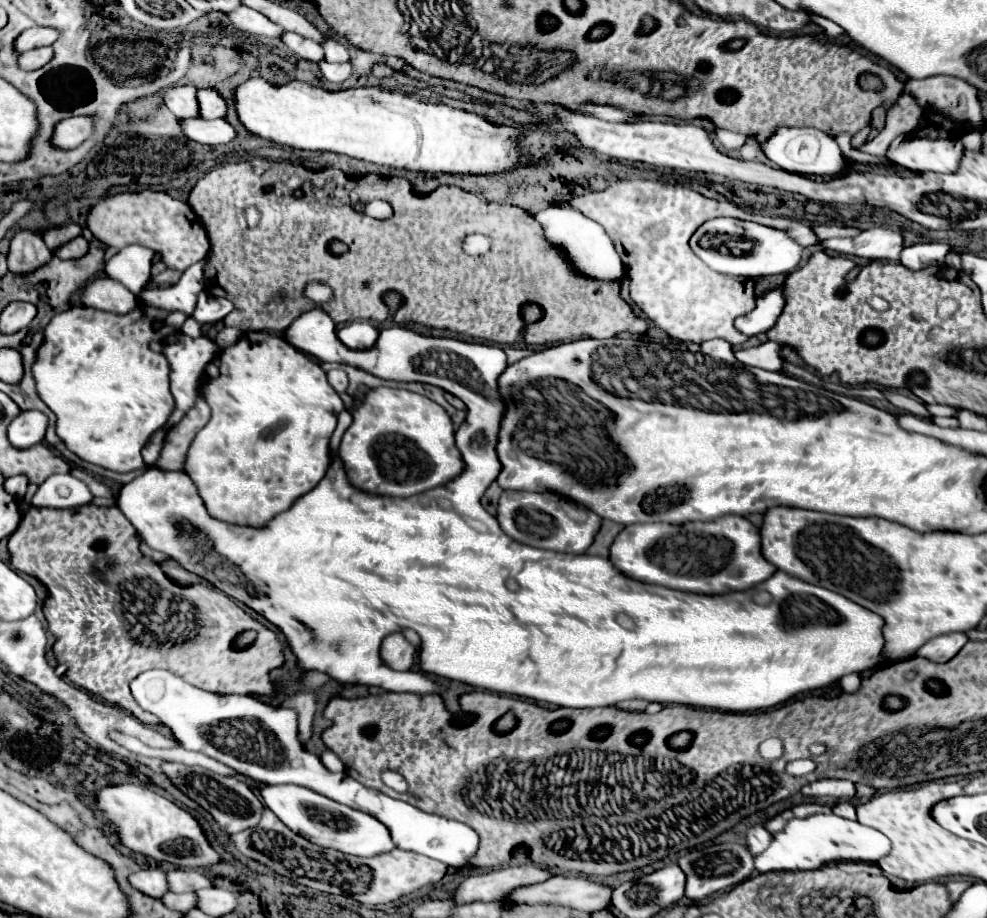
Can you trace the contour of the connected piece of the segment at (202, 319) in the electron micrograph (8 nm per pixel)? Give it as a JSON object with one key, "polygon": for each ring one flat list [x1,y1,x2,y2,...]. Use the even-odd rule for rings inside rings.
{"polygon":[[201,292,199,296,199,308,193,312,193,318,199,324,215,324,223,320,233,310,233,304,227,298,215,298,207,292]]}

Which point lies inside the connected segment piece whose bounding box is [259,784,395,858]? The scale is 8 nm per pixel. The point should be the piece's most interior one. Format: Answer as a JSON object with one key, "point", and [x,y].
{"point":[323,821]}

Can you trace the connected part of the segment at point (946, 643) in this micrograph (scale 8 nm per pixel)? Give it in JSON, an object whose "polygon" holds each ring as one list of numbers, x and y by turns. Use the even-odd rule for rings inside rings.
{"polygon":[[943,634,943,636,935,636,933,640,929,640,925,646,921,646,915,656,927,658,931,662,937,664,945,664,949,662,965,644,969,642,967,634]]}

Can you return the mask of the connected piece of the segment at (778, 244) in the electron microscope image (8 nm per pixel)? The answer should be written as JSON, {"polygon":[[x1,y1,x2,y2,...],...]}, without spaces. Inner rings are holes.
{"polygon":[[715,218,707,220,691,238,691,250,715,272,721,274,733,274,733,276,745,276,745,278,763,278,763,276,773,276,773,274,789,274,799,268,801,258,803,258,803,246,793,240,785,230,777,230,771,226,763,226,757,222,747,222,747,220,737,220,737,218],[711,234,729,234,733,238,747,238,755,242,751,252,747,254,731,254,731,252,719,252,717,246,713,246,707,238]]}

